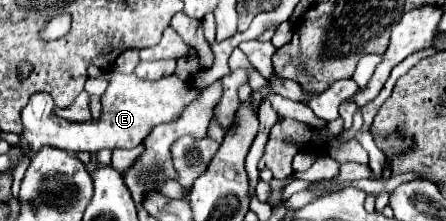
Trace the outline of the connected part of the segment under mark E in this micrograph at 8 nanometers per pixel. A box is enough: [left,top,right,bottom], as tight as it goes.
[20,73,200,151]

